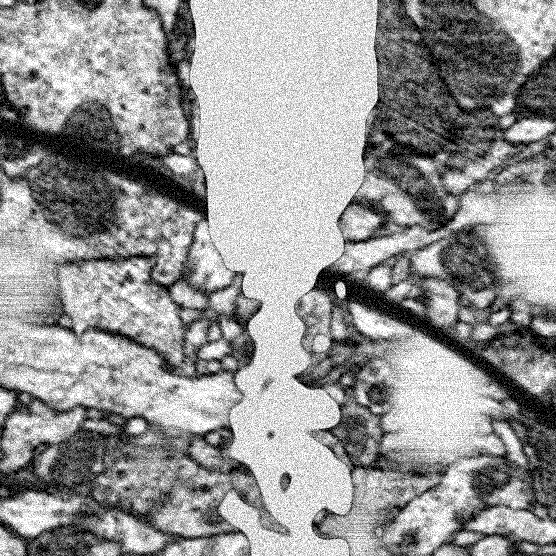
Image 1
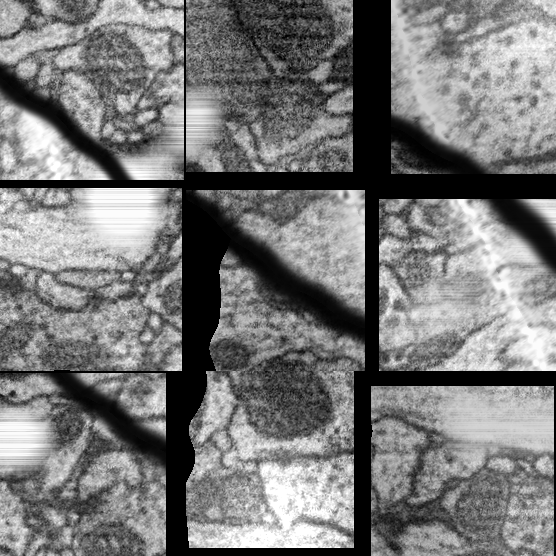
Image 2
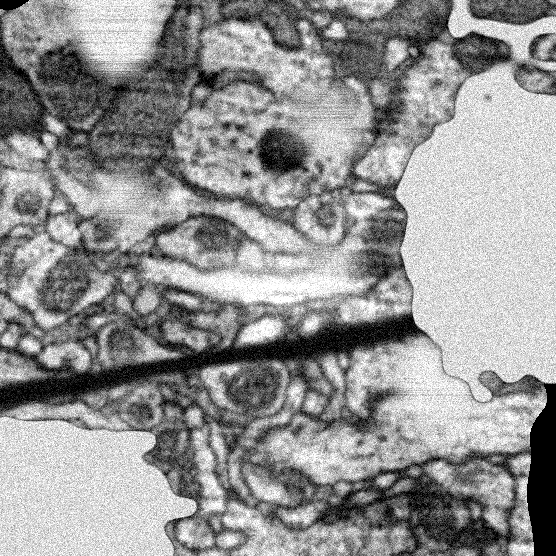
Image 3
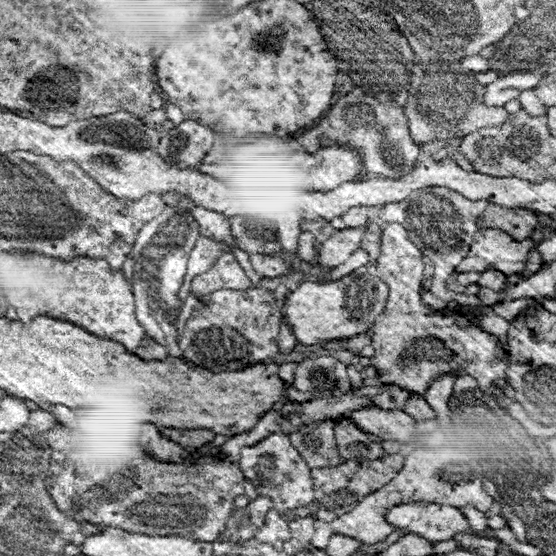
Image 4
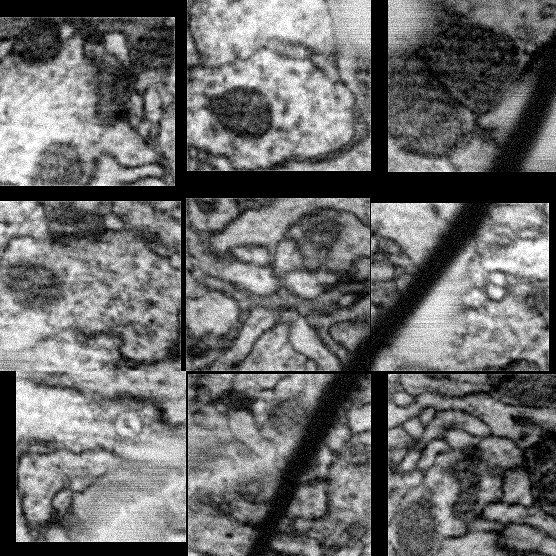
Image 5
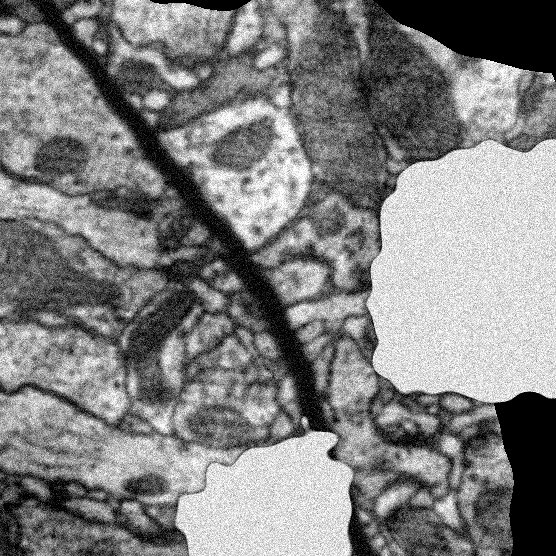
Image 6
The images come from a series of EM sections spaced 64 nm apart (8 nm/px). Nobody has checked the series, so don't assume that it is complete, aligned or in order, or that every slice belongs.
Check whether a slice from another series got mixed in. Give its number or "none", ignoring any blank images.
none

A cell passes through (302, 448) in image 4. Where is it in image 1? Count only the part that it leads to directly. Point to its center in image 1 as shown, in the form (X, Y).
(358, 432)

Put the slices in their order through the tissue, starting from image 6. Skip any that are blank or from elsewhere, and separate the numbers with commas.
6, 4, 2, 1, 3, 5

